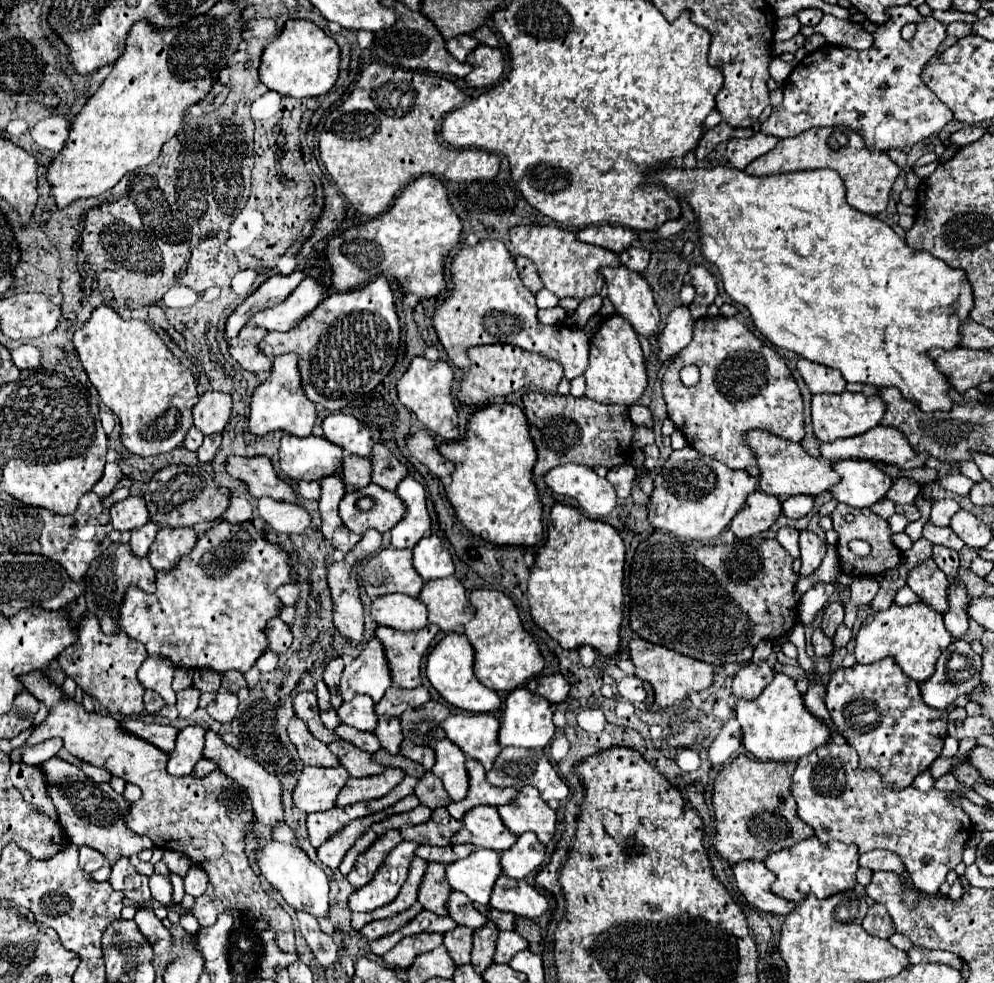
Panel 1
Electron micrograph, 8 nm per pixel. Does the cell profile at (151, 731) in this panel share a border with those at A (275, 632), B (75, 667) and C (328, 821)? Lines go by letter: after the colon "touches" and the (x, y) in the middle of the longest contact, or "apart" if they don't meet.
A: apart
B: touches (134, 716)
C: apart

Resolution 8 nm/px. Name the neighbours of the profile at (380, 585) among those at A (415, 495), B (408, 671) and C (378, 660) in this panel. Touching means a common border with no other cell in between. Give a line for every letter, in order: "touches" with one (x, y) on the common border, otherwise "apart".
A: touches (401, 548)
B: apart
C: apart

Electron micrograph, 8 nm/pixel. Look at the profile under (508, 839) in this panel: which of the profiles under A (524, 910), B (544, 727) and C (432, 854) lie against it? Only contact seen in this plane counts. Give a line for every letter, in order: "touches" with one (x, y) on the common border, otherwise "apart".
A: apart
B: apart
C: touches (465, 843)

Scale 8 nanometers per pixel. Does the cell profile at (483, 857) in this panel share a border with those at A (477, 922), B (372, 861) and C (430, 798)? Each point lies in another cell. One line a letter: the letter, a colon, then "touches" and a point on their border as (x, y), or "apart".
A: touches (464, 893)
B: apart
C: apart

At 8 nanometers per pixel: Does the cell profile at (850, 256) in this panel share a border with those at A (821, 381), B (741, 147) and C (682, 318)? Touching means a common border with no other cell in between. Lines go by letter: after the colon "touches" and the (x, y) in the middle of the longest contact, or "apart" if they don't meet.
A: touches (826, 365)
B: touches (735, 167)
C: apart

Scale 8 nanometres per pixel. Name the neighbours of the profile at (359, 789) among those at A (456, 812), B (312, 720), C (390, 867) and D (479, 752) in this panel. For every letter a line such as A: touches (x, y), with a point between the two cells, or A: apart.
A: apart
B: apart
C: apart
D: apart

